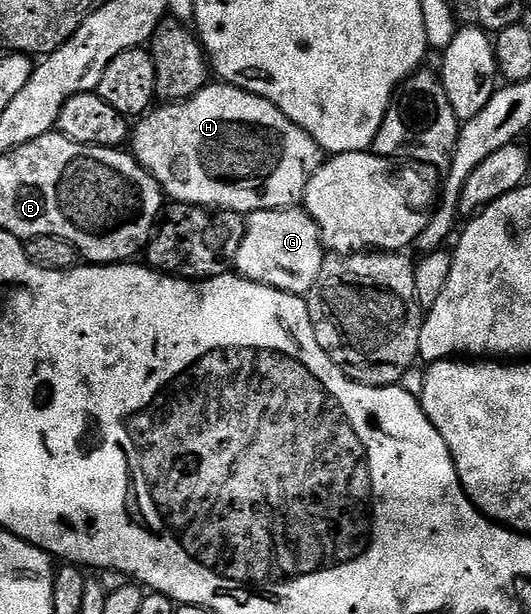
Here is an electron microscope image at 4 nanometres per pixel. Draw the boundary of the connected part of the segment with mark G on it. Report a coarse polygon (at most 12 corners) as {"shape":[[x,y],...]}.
{"shape":[[302,207],[253,212],[233,268],[310,292],[325,259]]}

